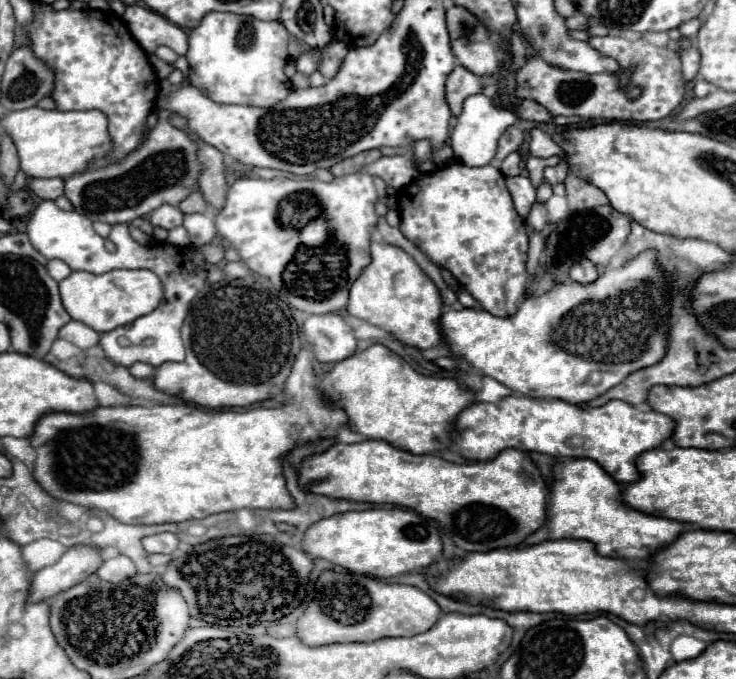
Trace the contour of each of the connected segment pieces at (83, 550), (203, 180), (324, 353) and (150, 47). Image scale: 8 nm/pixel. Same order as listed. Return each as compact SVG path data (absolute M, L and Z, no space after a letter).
M73 546L69 548L59 562L41 568L33 574L27 602L47 600L71 586L83 582L83 578L95 574L101 566L99 550L93 546Z
M199 142L199 144L201 144L199 160L205 166L199 178L199 190L205 202L213 208L213 212L219 212L225 206L225 196L227 196L223 154L219 154L219 150L215 150L213 146L207 146L205 142Z
M339 314L309 316L303 324L303 334L319 362L341 362L357 350L353 330Z
M135 4L125 10L123 20L131 36L147 54L155 54L157 46L169 46L181 56L187 52L187 32L173 22L167 22L161 14Z

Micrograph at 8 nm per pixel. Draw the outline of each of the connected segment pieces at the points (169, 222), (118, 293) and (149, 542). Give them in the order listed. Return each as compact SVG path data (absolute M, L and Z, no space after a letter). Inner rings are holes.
M159 206L153 214L151 214L151 218L149 218L149 222L153 224L153 226L161 226L161 228L165 228L165 230L173 230L173 228L177 228L177 226L181 226L183 224L183 212L179 210L179 208L175 208L175 206Z
M111 270L101 276L71 272L71 276L59 282L59 290L67 314L97 332L109 332L113 328L131 324L139 316L155 310L163 298L163 286L149 270Z
M171 532L153 534L153 536L145 536L141 544L149 554L173 554L177 548L177 536Z

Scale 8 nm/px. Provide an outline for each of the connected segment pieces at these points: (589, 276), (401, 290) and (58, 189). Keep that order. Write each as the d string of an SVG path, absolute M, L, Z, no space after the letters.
M577 262L571 268L571 280L577 284L593 284L599 278L599 272L591 262Z
M371 242L371 262L351 284L347 312L359 320L367 320L369 324L387 330L407 346L423 350L441 344L439 292L415 264L415 260L397 246Z
M33 178L27 188L39 200L57 200L59 196L63 196L65 182L63 178Z

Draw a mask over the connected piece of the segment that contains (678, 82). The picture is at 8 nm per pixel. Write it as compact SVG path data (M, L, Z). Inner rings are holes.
M593 36L589 38L589 44L601 52L603 56L609 56L617 60L619 70L615 74L585 74L585 72L573 72L573 70L563 70L557 66L547 64L539 54L533 54L527 58L527 62L517 70L517 96L519 98L531 98L545 106L553 116L577 116L583 120L599 118L599 120L629 120L629 122L651 122L651 120L661 120L671 116L671 112L683 102L685 98L685 80L683 76L679 78L679 56L675 50L663 46L653 46L643 38L623 38L623 36ZM627 74L629 84L625 88L619 86L619 76ZM631 88L641 88L641 96L631 100L629 90Z

